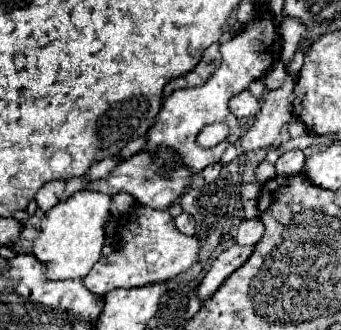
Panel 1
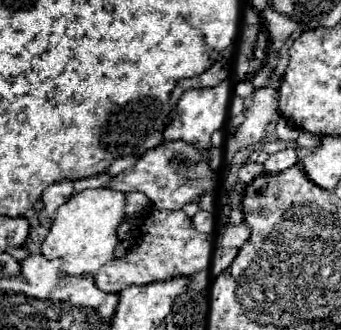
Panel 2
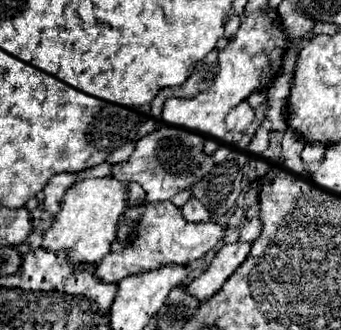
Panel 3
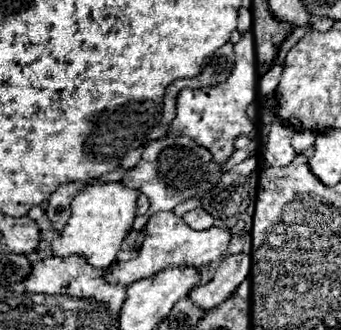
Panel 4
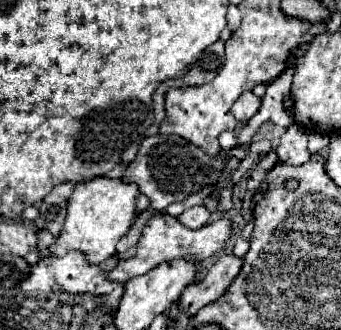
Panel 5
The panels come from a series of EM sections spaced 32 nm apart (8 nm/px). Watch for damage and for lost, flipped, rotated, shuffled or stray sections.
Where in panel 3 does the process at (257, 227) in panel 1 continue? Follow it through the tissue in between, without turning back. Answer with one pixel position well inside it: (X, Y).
(251, 231)

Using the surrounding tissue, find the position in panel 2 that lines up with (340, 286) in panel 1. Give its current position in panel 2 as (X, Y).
(334, 286)

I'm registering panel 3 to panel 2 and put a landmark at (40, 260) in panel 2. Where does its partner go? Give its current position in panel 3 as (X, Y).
(37, 254)

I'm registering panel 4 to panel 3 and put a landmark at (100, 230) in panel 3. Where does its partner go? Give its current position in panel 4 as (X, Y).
(103, 239)

